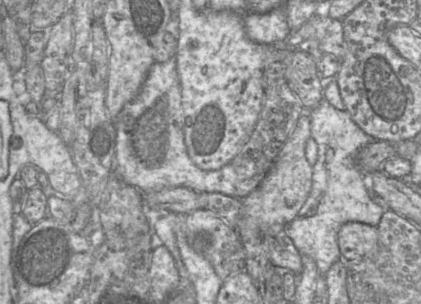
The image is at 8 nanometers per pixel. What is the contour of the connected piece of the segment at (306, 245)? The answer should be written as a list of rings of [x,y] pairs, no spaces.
[[[322,99],[320,104],[313,110],[308,113],[308,116],[310,118],[310,129],[311,129],[311,137],[316,141],[317,146],[318,146],[318,155],[317,155],[317,161],[315,165],[312,167],[312,186],[311,186],[311,191],[309,193],[309,196],[301,209],[299,210],[298,214],[296,217],[285,226],[285,232],[287,236],[292,240],[293,244],[299,251],[301,255],[306,255],[309,256],[314,260],[314,262],[317,265],[318,271],[320,275],[324,275],[331,265],[336,262],[341,258],[340,250],[338,247],[338,242],[337,242],[337,235],[338,231],[340,230],[341,226],[347,222],[360,222],[364,223],[370,226],[377,226],[380,222],[380,219],[383,215],[383,213],[386,211],[380,204],[376,202],[376,196],[371,190],[369,183],[366,180],[366,175],[359,169],[356,163],[356,156],[358,152],[360,151],[361,148],[369,144],[371,141],[383,141],[383,140],[371,140],[369,135],[367,135],[350,117],[349,113],[346,110],[338,110],[334,108],[327,100]]]

